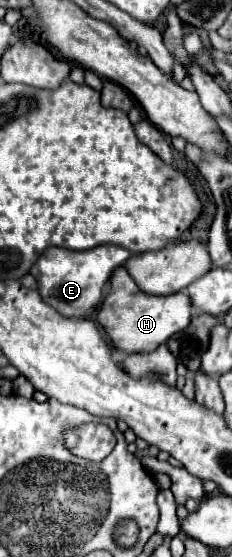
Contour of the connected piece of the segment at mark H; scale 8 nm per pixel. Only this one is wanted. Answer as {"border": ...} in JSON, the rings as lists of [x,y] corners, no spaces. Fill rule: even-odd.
{"border":[[[118,267],[110,279],[110,293],[104,297],[104,303],[98,311],[98,321],[112,339],[114,347],[124,353],[136,351],[154,351],[158,345],[166,343],[178,331],[184,331],[192,321],[192,301],[186,291],[178,291],[172,295],[148,295],[144,293],[126,267]]]}

